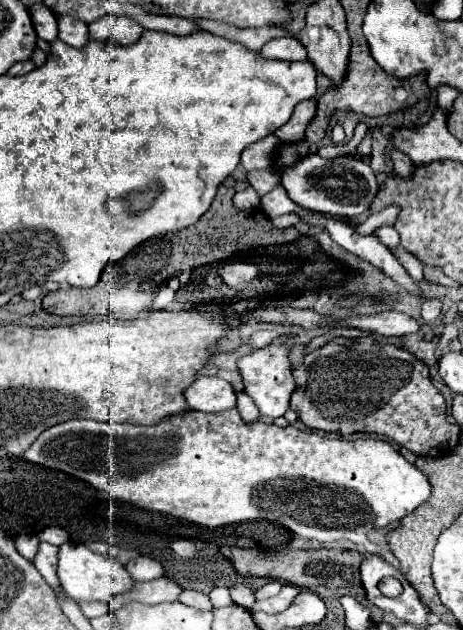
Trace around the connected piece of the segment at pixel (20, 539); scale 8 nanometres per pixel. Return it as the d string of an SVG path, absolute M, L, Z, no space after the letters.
M17 536L15 538L15 546L17 546L19 554L23 554L27 558L33 558L37 554L39 540L37 540L37 536Z

